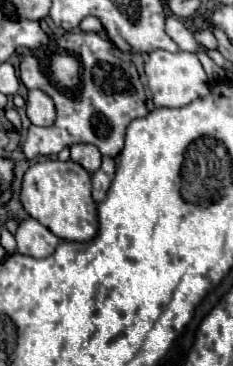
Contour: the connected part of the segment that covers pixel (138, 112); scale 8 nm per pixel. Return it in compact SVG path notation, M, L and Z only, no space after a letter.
M66 32L58 40L58 48L78 54L82 62L82 86L80 92L70 96L56 88L44 68L38 64L36 56L26 56L20 64L20 80L28 90L46 92L56 106L56 122L52 128L36 128L28 130L28 138L24 142L26 158L34 156L54 156L62 148L70 148L72 144L94 144L102 156L118 160L118 154L124 146L124 134L128 124L134 118L146 116L146 96L136 66L130 62L130 54L114 48L106 38L96 32Z

